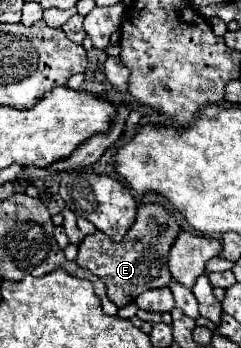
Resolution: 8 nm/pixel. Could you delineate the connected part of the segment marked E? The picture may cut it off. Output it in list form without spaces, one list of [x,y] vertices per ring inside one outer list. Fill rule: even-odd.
[[[140,204],[136,222],[122,242],[116,244],[108,240],[102,232],[94,232],[80,242],[76,262],[82,268],[96,274],[98,278],[102,278],[102,282],[106,284],[108,298],[118,308],[122,308],[134,302],[136,296],[140,296],[142,292],[170,284],[172,276],[166,258],[178,234],[180,234],[180,222],[174,214],[170,214],[170,210],[166,210],[160,204]]]

